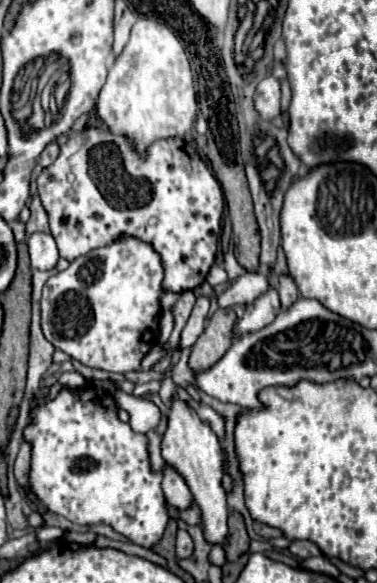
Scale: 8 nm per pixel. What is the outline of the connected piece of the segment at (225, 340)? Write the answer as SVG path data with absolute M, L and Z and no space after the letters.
M218 308L206 324L206 330L200 334L192 346L188 366L194 374L200 374L212 368L230 348L230 330L236 322L234 308Z

